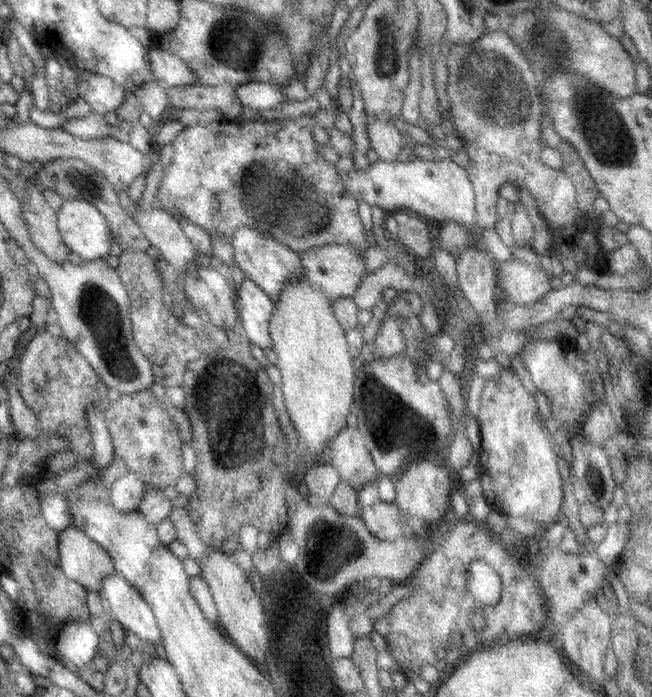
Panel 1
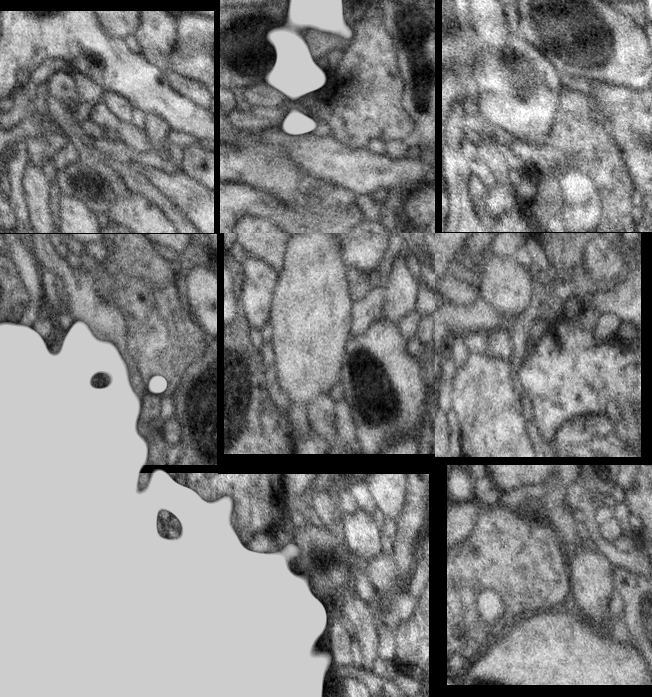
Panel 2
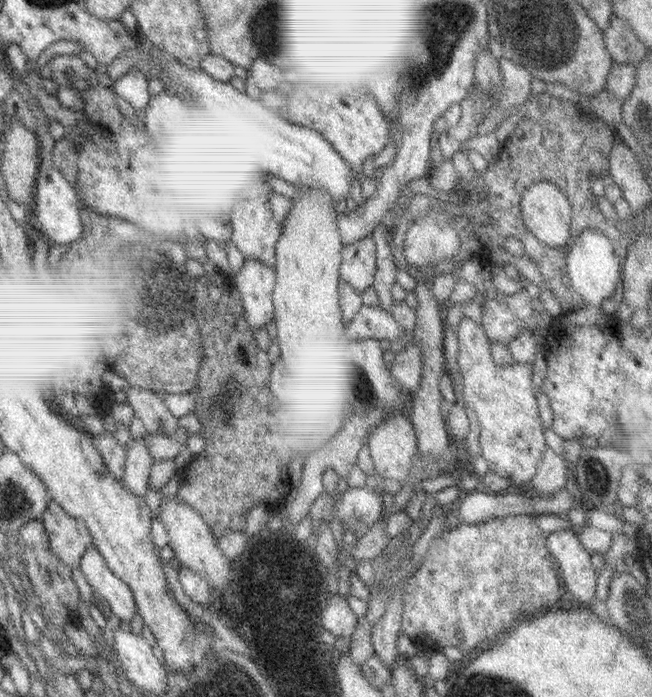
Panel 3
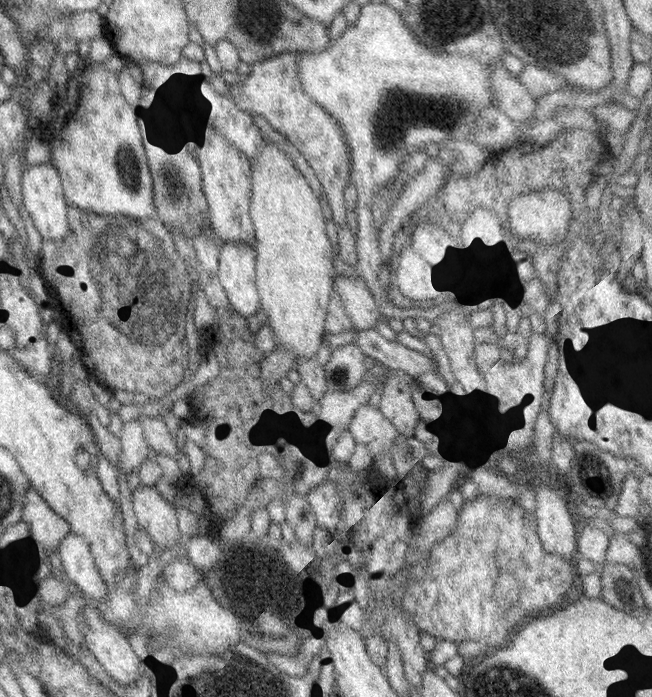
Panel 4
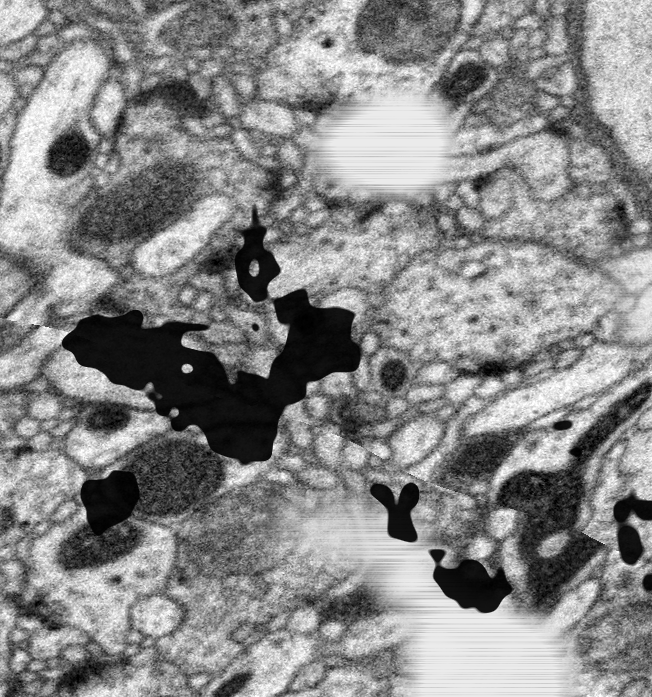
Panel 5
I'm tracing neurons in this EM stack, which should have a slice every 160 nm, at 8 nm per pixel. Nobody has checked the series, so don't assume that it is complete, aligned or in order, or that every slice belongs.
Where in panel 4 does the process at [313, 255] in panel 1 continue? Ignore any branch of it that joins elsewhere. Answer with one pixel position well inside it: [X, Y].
[358, 305]

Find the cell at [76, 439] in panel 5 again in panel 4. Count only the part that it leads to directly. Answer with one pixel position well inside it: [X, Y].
[225, 175]

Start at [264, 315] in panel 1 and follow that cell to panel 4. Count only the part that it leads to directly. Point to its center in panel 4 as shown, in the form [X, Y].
[236, 271]

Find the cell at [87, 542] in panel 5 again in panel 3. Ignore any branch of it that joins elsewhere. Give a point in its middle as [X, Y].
[128, 183]

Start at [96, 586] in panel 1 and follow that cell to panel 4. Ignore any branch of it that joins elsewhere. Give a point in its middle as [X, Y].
[47, 530]

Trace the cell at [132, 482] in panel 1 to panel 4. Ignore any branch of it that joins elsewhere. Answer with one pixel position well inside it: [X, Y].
[133, 450]

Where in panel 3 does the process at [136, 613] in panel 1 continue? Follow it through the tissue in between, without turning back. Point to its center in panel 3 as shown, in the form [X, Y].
[117, 598]

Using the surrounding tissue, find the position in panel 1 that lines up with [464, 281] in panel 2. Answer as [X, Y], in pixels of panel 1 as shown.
[472, 296]

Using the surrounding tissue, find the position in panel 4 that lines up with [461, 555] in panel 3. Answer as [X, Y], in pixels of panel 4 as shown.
[465, 546]

